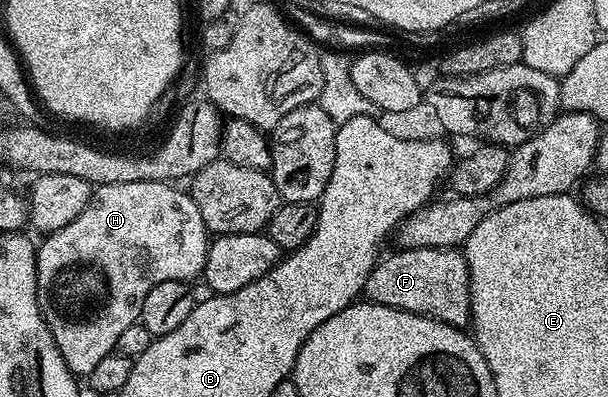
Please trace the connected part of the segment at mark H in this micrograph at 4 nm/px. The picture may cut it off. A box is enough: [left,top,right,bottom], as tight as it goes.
[37,182,211,376]

